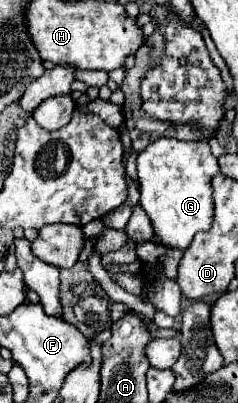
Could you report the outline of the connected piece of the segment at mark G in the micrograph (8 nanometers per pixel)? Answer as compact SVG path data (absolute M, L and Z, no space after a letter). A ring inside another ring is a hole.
M158 138L138 154L138 180L140 180L140 206L146 210L154 232L166 248L186 250L200 230L212 226L212 192L210 178L220 170L218 158L210 152L208 142L184 142L176 138Z

